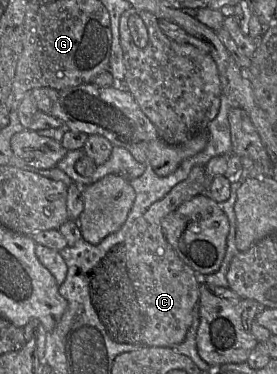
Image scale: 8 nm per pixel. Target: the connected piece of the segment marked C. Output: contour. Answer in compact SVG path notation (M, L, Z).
M195 165L191 168L186 179L175 185L163 198L151 204L148 209L133 222L125 236L123 244L127 250L127 267L129 277L135 288L140 309L144 316L142 342L146 346L173 348L184 341L194 321L195 310L199 303L202 280L201 277L178 256L169 244L163 232L162 221L182 203L197 195L206 194L206 191L205 168Z

